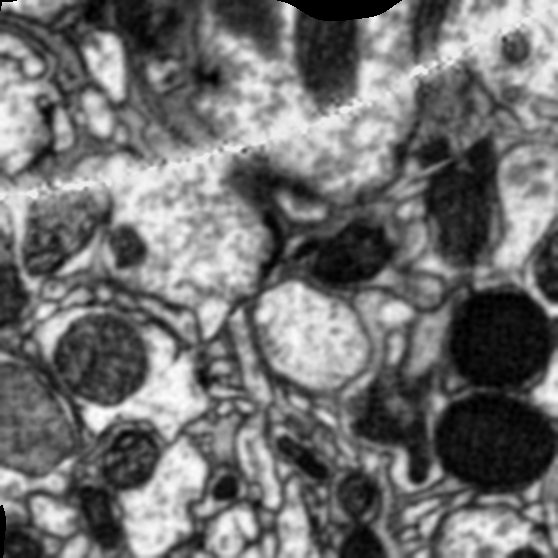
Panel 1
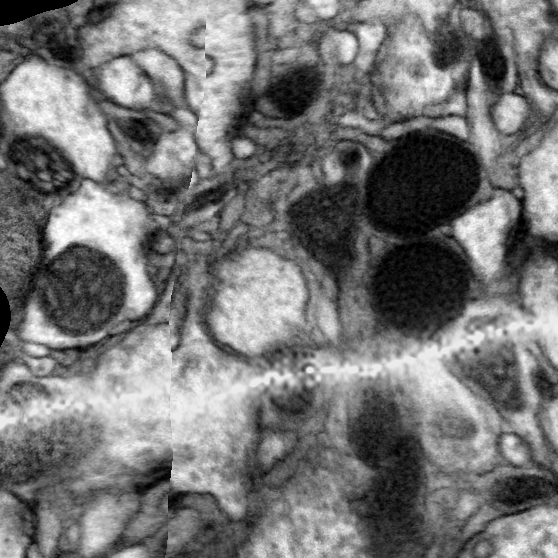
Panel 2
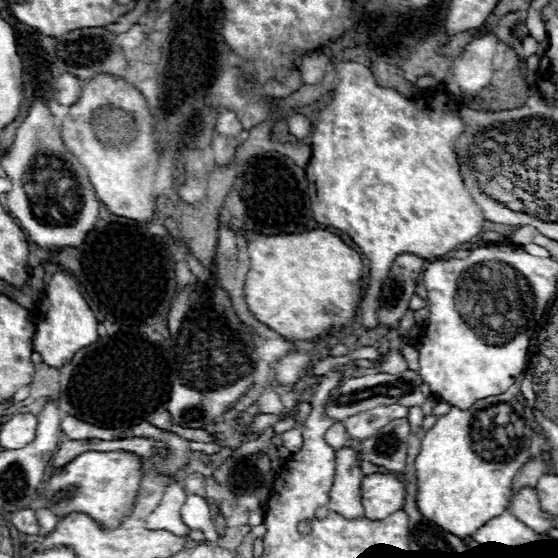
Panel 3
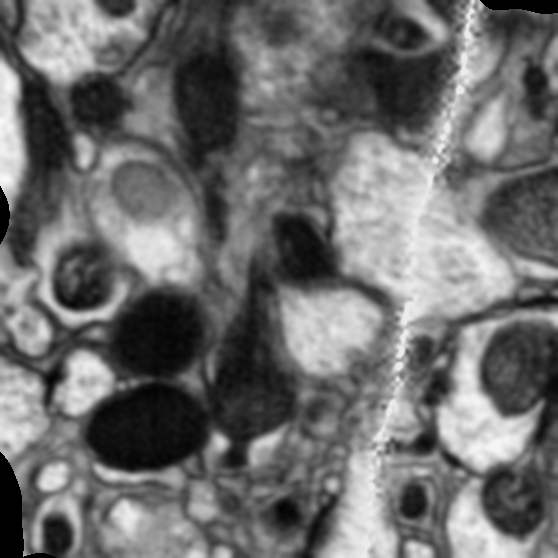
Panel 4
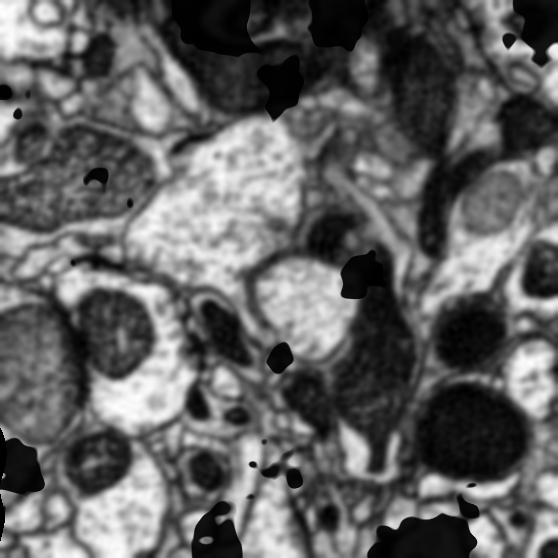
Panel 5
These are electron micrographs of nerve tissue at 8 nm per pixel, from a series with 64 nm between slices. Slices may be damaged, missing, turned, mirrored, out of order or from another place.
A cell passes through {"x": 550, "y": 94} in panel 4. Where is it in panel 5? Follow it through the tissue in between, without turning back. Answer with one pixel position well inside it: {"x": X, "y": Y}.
{"x": 80, "y": 42}

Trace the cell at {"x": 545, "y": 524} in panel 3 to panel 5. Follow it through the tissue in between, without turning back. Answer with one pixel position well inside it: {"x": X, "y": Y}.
{"x": 57, "y": 509}

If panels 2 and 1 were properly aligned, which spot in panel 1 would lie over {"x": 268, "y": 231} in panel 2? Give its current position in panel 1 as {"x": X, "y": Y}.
{"x": 329, "y": 405}

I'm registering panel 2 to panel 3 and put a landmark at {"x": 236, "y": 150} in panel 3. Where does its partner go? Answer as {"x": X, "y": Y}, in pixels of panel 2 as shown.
{"x": 326, "y": 419}

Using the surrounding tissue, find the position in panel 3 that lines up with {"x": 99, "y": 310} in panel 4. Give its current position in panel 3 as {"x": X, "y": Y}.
{"x": 67, "y": 231}

